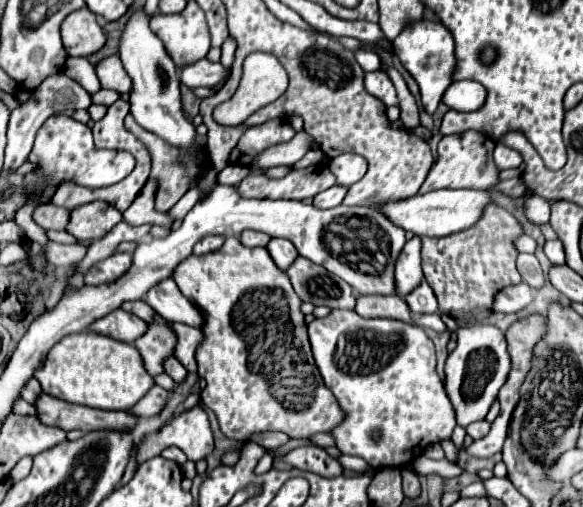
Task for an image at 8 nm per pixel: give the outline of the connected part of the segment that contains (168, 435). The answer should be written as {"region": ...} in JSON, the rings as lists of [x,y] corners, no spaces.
{"region":[[[192,407],[190,411],[184,411],[178,417],[172,417],[160,431],[150,433],[140,443],[138,463],[160,455],[164,447],[170,447],[170,445],[180,447],[190,461],[206,459],[214,451],[208,415],[202,407]]]}

